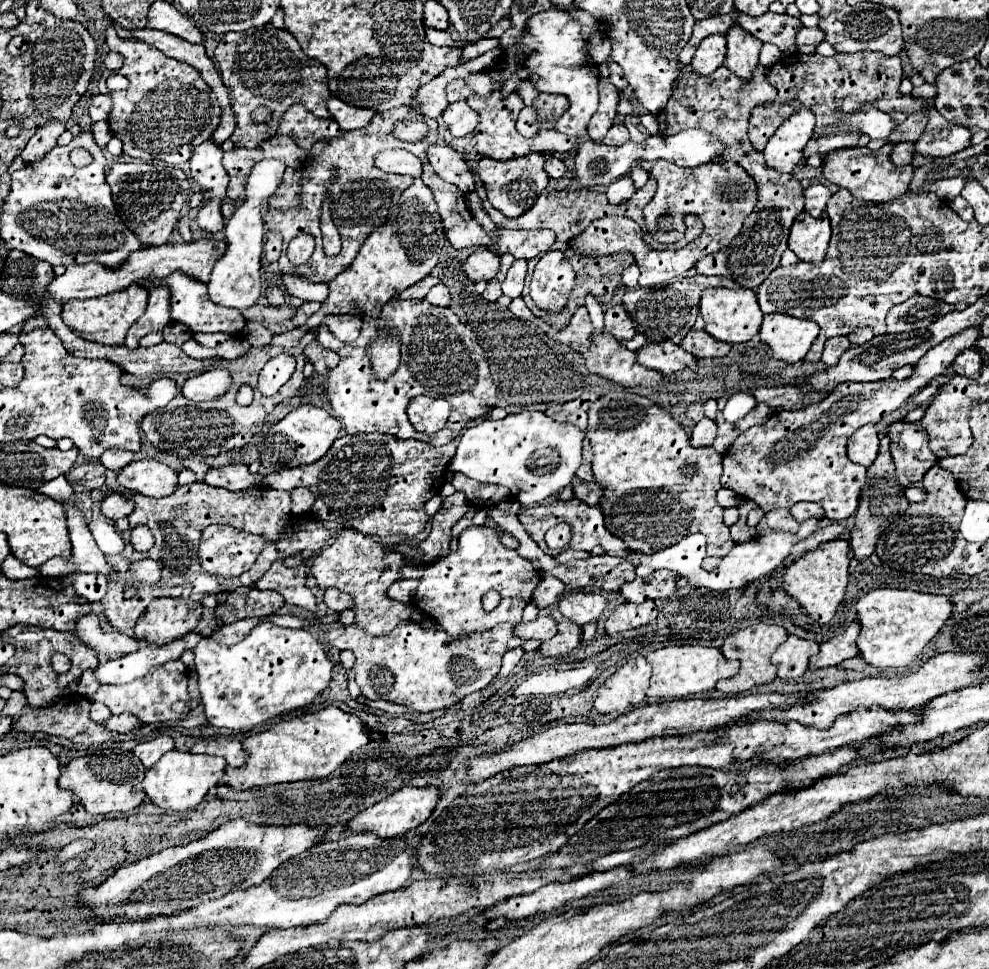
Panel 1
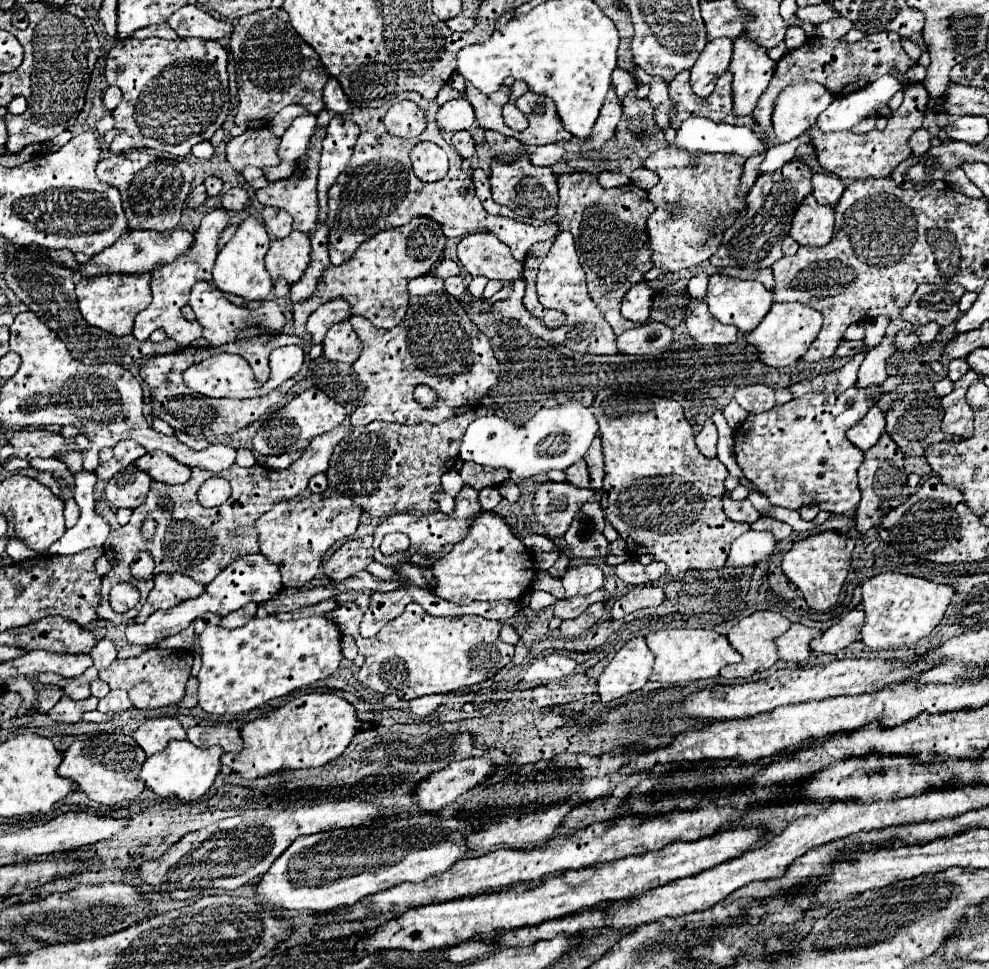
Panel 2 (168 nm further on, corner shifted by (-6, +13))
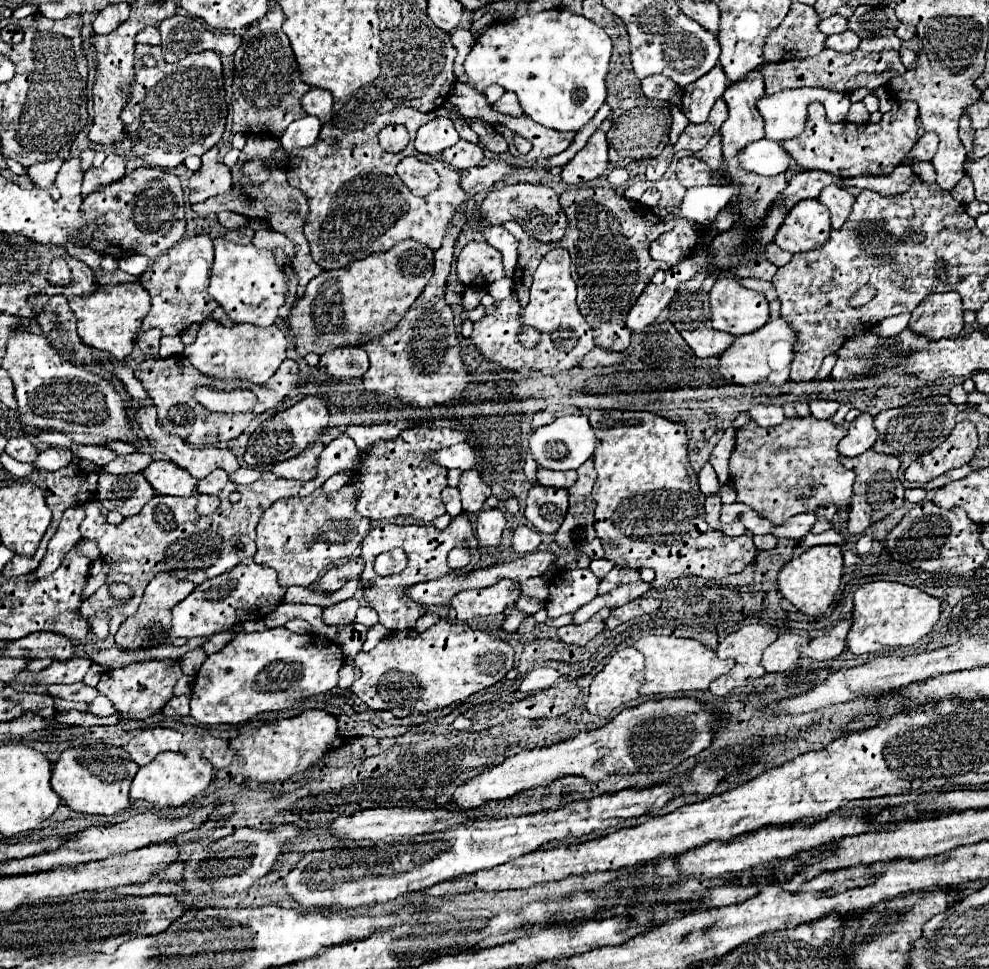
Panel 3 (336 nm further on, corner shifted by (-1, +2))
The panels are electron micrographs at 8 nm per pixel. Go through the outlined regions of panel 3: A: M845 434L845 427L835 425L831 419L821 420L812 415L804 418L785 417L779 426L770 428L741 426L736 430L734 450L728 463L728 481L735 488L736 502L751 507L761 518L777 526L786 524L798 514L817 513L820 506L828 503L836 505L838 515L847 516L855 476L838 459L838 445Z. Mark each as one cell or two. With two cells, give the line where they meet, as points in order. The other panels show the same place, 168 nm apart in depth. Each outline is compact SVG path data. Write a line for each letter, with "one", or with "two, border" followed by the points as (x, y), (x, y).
A: one

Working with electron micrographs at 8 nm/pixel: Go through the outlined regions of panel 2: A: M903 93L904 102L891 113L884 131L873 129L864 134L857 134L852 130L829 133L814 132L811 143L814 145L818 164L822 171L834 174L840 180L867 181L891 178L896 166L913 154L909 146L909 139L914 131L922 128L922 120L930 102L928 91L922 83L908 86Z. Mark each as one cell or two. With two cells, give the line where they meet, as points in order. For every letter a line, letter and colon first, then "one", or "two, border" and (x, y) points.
A: one

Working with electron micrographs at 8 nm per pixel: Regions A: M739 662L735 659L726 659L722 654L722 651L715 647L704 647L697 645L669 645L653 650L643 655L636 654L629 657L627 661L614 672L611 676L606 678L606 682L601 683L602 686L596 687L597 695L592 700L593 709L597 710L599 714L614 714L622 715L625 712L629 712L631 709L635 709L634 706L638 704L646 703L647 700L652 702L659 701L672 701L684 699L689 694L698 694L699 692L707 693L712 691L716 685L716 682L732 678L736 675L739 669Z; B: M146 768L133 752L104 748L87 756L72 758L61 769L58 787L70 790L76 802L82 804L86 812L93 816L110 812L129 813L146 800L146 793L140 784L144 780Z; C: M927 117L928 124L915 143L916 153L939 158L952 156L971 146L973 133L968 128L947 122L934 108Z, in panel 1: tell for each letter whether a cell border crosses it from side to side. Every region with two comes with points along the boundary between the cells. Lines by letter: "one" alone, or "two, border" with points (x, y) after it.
A: two, border (646, 657), (650, 666), (650, 676), (646, 689), (648, 699)
B: one
C: one

